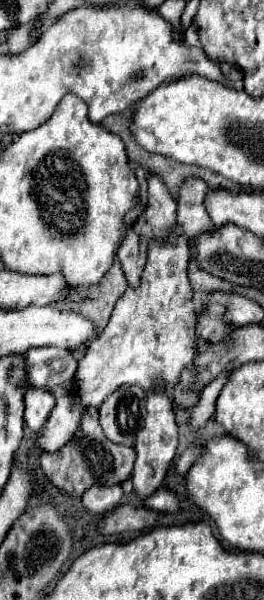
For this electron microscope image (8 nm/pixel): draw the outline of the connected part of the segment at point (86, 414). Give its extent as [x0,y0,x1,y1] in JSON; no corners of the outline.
[41,409,135,497]

